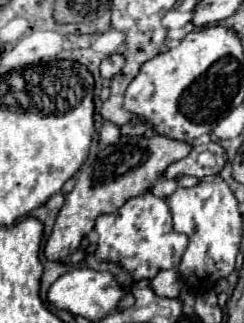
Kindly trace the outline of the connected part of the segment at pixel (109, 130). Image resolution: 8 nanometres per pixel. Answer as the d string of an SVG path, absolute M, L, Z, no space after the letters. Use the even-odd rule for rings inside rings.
M105 122L103 128L101 128L99 138L101 138L103 144L113 144L113 142L117 142L119 134L121 134L121 132L119 132L119 126L117 126L117 124L113 124L113 122Z

